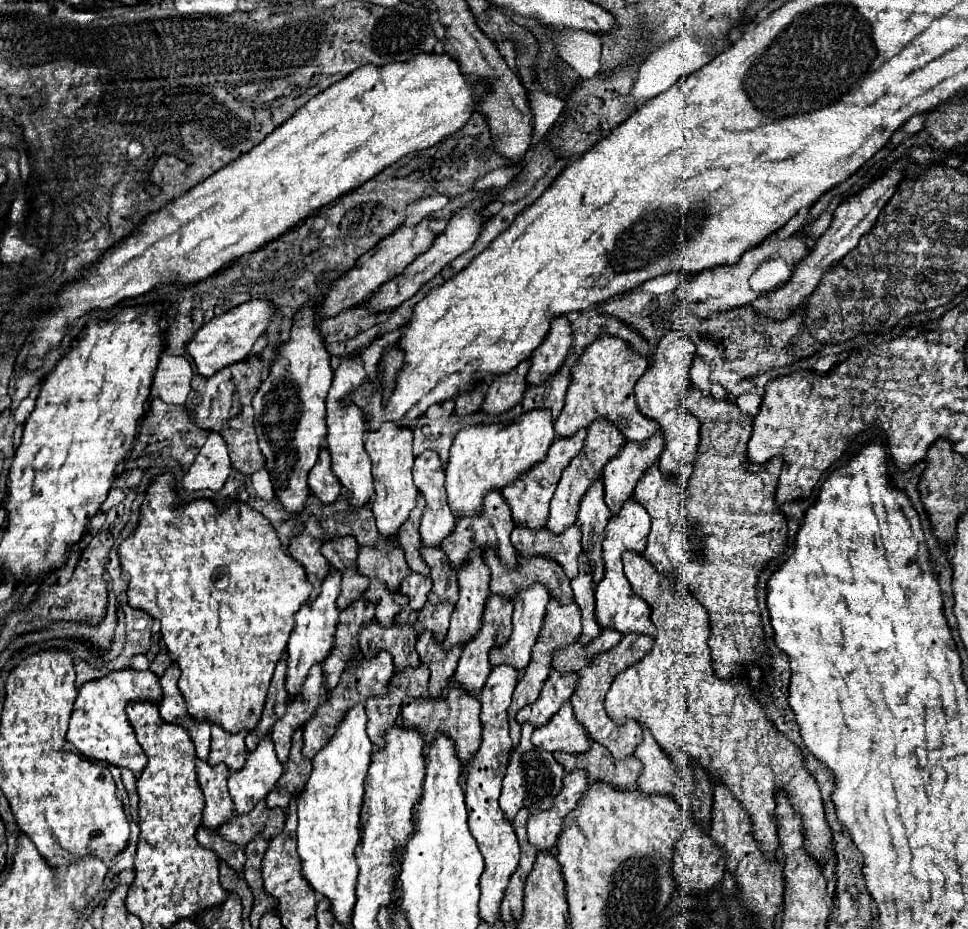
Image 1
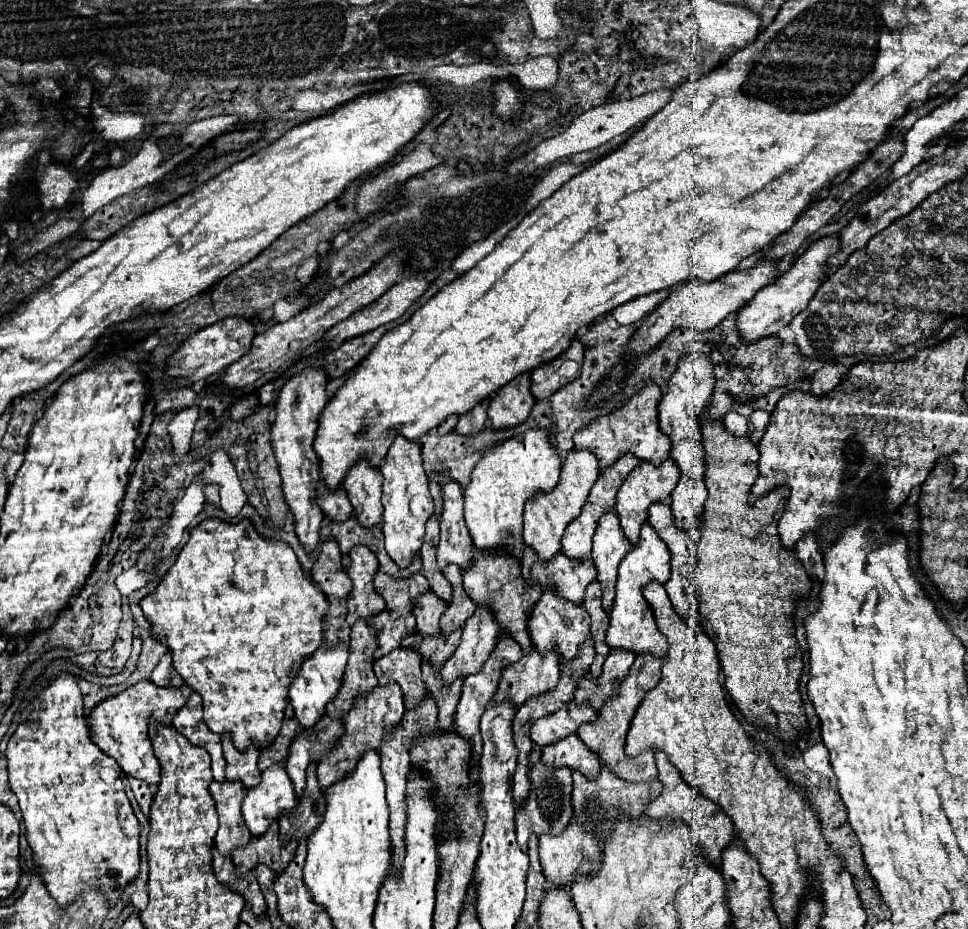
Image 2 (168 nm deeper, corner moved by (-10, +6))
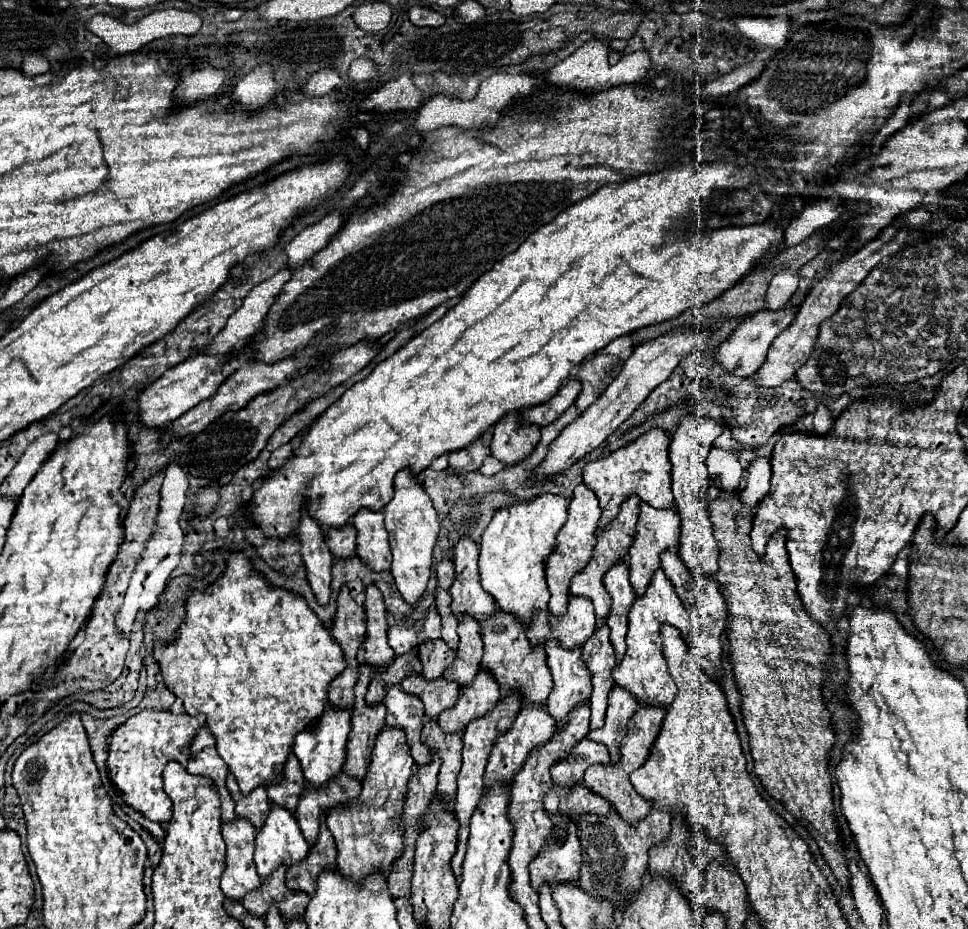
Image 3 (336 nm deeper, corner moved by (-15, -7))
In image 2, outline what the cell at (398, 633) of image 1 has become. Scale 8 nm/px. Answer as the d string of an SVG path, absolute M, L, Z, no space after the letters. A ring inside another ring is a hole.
M398 647L374 661L374 673L380 685L396 681L402 687L406 707L414 707L414 703L418 705L422 701L422 695L426 695L420 665L422 655L418 655L418 651Z

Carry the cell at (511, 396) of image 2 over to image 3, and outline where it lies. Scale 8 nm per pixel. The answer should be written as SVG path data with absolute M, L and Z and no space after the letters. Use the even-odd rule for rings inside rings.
M507 414L499 424L493 428L491 440L491 456L495 456L503 466L517 464L519 460L527 458L539 442L539 428L537 426L521 426L519 414Z

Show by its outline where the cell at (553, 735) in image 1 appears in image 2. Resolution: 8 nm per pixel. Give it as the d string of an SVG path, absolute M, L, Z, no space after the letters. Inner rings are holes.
M578 733L560 739L558 743L550 743L550 747L542 749L542 761L552 767L570 767L582 771L586 777L596 777L600 771L600 759L578 739Z

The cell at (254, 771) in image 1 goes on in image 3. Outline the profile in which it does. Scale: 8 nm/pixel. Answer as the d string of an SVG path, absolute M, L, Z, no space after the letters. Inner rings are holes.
M271 806L265 826L255 840L255 866L263 880L267 880L281 864L297 864L307 856L309 844L293 814L281 806Z

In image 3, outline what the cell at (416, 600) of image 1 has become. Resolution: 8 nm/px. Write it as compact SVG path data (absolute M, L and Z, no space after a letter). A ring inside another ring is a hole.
M435 640L419 646L419 660L423 664L423 672L429 672L429 680L435 680L441 678L455 660L455 652L443 640Z

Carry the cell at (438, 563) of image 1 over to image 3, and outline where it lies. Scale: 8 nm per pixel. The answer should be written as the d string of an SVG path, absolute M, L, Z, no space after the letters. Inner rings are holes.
M465 616L463 622L459 624L459 648L455 662L445 670L445 678L451 682L461 684L471 684L475 678L475 672L479 672L479 662L483 656L483 642L481 642L481 632L479 624L471 618Z

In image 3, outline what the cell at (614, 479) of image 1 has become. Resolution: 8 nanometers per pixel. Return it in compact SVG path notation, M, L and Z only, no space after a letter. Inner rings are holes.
M641 504L637 534L635 534L635 542L631 546L629 560L627 560L629 580L631 580L631 586L637 596L643 596L643 592L647 590L647 580L651 580L651 576L655 574L655 568L661 568L661 554L665 550L677 550L677 548L679 548L679 514L677 514L677 510L675 508L657 510L657 508L651 508L649 504Z

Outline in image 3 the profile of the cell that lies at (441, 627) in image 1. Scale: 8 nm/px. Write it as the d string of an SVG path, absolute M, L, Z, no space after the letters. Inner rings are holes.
M413 674L401 684L403 692L411 692L423 700L429 720L437 720L439 714L451 708L451 704L455 704L455 700L459 698L459 684L447 682L445 678L429 682L421 674Z

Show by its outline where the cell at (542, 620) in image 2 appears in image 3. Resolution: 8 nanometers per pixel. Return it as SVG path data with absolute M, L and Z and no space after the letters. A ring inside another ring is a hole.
M547 642L547 666L553 676L553 692L547 700L547 710L555 716L555 724L567 720L567 712L575 704L583 704L591 696L591 674L581 660L581 650L565 650L557 642Z

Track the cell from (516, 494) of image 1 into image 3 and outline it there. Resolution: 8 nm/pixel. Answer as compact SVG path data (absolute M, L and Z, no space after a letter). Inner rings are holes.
M579 484L575 488L573 500L569 502L569 518L567 518L563 530L557 534L559 544L557 544L553 556L549 556L547 568L545 568L547 584L549 584L549 592L551 592L549 610L555 616L563 616L567 612L571 576L575 576L575 572L581 572L585 568L587 560L591 560L591 552L595 548L595 528L597 528L599 516L601 516L601 508L599 508L599 502L597 502L595 494L585 484Z

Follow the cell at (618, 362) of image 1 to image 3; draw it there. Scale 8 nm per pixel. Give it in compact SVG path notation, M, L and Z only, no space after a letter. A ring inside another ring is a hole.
M651 428L647 434L637 438L635 442L619 448L617 452L609 454L607 458L599 458L589 462L583 472L583 482L591 488L599 500L603 510L597 530L603 532L607 524L619 514L623 500L629 496L639 496L641 502L651 504L653 508L671 508L673 506L673 492L671 492L671 462L669 462L669 436L661 428Z

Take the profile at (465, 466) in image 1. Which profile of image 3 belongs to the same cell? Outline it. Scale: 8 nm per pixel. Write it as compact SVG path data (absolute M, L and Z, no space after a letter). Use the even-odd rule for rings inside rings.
M541 494L533 498L531 502L517 504L517 506L507 506L495 512L489 528L485 530L481 544L479 544L479 572L481 572L481 584L487 590L487 594L493 596L493 600L499 604L501 610L507 614L519 616L525 626L531 624L533 616L537 612L549 612L549 590L545 582L545 560L553 554L557 548L557 534L563 528L567 520L567 506L569 502L561 496L553 494Z

